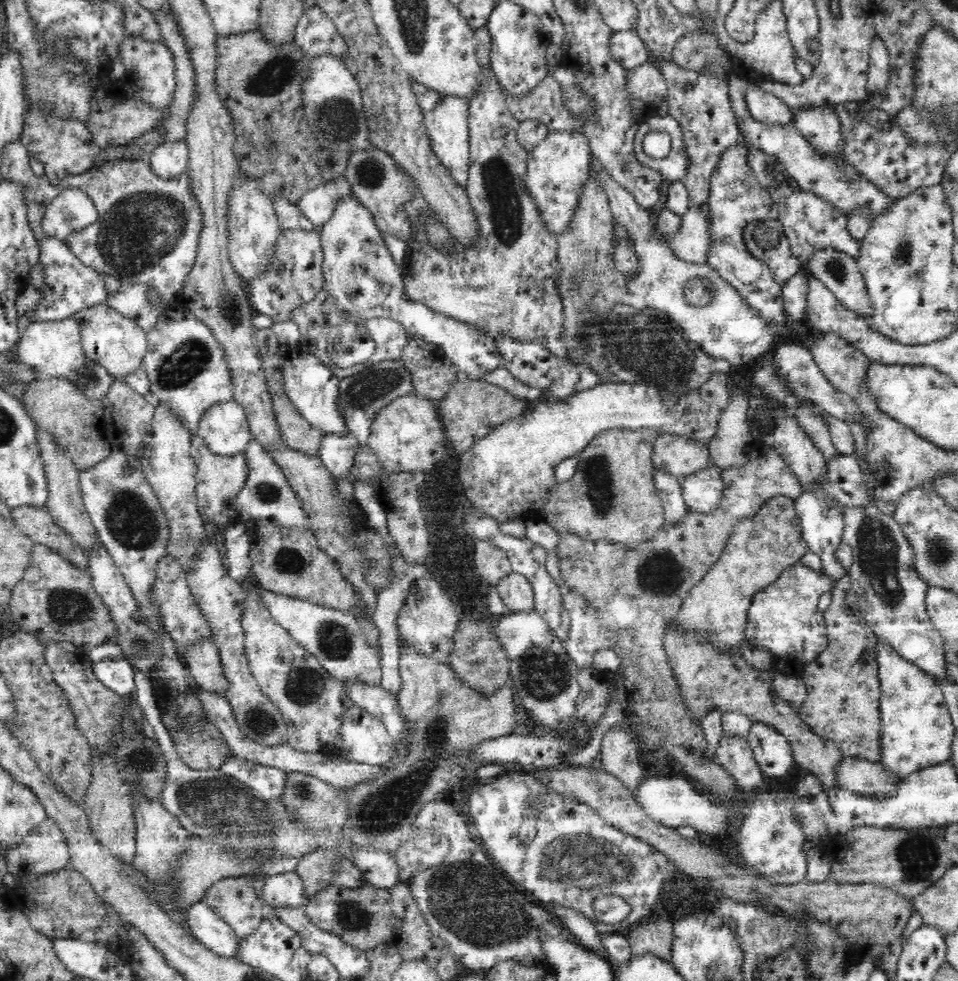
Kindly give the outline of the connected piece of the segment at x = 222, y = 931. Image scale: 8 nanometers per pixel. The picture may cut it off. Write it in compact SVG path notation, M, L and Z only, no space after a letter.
M202 900L185 914L185 927L206 948L224 958L236 958L241 938L214 913Z

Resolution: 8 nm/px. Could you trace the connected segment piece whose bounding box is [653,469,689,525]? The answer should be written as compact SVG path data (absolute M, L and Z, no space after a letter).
M654 469L654 484L661 499L666 524L675 525L688 514L683 500L681 480L662 470Z

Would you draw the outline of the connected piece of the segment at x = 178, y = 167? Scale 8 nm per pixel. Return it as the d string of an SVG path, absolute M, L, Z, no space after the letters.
M187 141L160 143L150 154L152 171L164 179L173 179L185 173L189 164Z

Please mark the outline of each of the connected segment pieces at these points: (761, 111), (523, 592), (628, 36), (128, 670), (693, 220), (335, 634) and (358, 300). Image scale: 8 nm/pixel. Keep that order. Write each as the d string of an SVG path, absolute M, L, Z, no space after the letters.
M748 81L746 86L746 106L756 121L770 124L790 124L793 109L772 93L758 88L756 81Z
M512 571L502 577L495 587L510 610L525 613L535 608L534 589L523 574Z
M634 30L616 32L609 39L609 56L626 69L633 69L652 61L652 54Z
M106 659L93 663L96 678L110 687L116 694L133 696L135 690L135 668L124 660Z
M690 204L686 214L682 216L682 228L678 229L676 234L668 236L668 238L663 238L663 236L656 231L656 233L662 237L664 243L674 251L674 254L676 254L680 260L699 265L707 263L708 252L710 252L710 244L712 243L712 233L710 233L710 215L708 215L706 208L706 204L700 207L694 207L694 205Z
M262 589L261 595L272 618L292 635L299 646L315 656L322 668L336 680L363 682L368 686L381 684L381 662L377 648L367 642L354 613L318 606L306 599L276 594L268 589Z
M340 197L337 200L333 215L322 226L320 232L321 249L323 250L323 288L330 294L338 308L349 313L354 319L366 322L374 317L390 318L398 321L411 337L423 338L426 342L440 346L452 364L458 368L458 380L482 380L484 376L498 368L504 367L502 353L496 347L496 340L484 334L475 326L435 313L422 303L412 301L406 295L404 279L400 273L400 265L387 249L383 233L375 225L374 217L354 197Z

